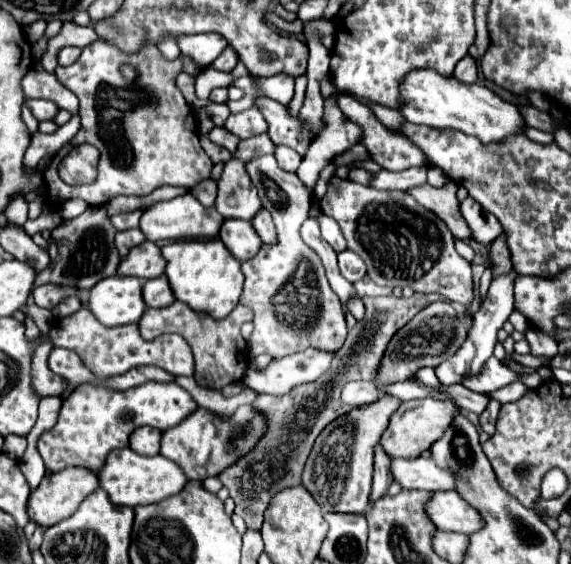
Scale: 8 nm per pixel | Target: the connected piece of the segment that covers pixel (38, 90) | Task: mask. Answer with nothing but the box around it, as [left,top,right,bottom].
[23,67,79,113]

